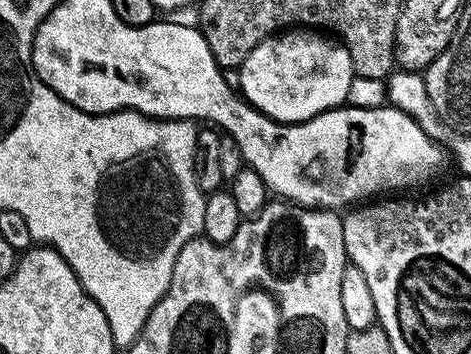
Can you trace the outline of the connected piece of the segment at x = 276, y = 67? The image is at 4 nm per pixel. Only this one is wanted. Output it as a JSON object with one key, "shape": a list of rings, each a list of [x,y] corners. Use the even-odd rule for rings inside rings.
{"shape":[[[282,33],[267,39],[243,61],[240,74],[246,102],[269,119],[287,125],[307,123],[325,111],[347,106],[356,76],[348,48],[318,33]]]}

